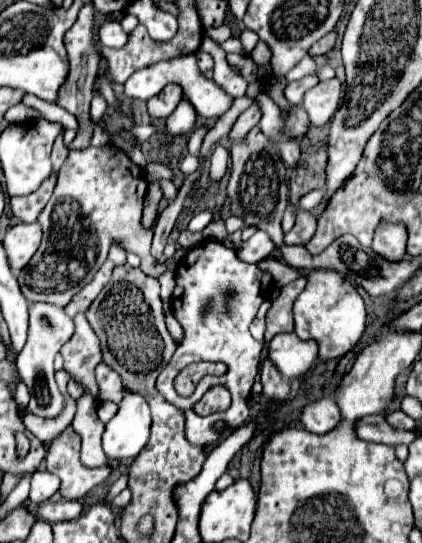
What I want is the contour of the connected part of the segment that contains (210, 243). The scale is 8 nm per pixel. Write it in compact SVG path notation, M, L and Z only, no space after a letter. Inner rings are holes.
M214 239L204 241L204 253L200 253L194 263L184 259L178 265L172 307L174 307L174 317L184 327L184 341L178 345L168 367L160 373L160 377L156 381L156 389L168 403L176 405L178 409L182 407L182 411L186 415L186 439L190 439L190 443L194 443L194 445L214 447L224 437L224 433L218 433L212 429L212 425L216 421L224 421L226 431L228 431L228 429L244 425L250 419L250 409L248 409L246 401L252 393L252 385L254 385L258 369L260 369L260 356L265 341L256 341L250 335L248 327L254 321L262 301L266 301L270 297L272 283L274 283L272 275L268 271L262 271L258 267L258 263L240 261L236 255L236 249L230 249L224 243L214 241ZM214 299L218 299L218 311L208 311L208 303L214 303ZM196 361L222 361L228 365L228 371L220 377L216 377L216 375L202 377L196 385L194 395L184 399L174 391L172 383L180 369L184 369L186 365L196 363ZM212 385L224 385L232 393L230 409L224 411L222 415L208 415L208 417L194 415L194 409L192 409L194 403Z

